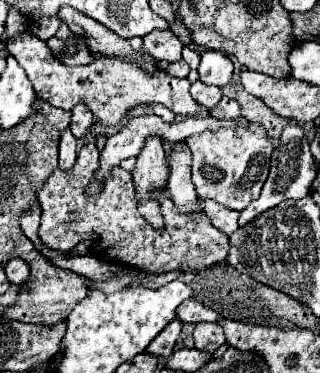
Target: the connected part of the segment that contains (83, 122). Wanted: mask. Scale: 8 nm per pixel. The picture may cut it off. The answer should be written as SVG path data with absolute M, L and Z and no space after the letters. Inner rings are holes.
M76 104L76 106L70 110L70 114L72 114L72 120L70 120L70 130L72 130L72 134L74 134L76 138L84 136L84 132L90 130L92 124L94 124L92 112L86 108L86 104Z

